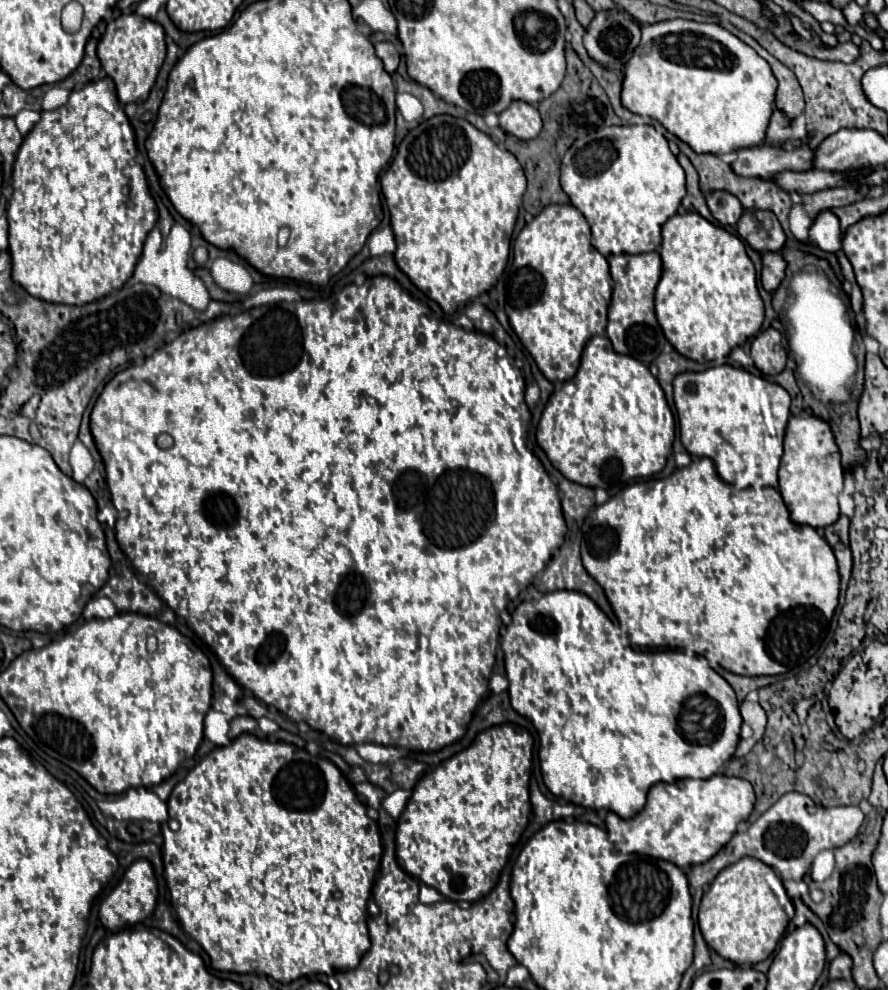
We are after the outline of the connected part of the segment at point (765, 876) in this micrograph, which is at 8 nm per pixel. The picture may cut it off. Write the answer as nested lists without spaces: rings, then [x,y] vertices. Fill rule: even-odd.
[[[744,857],[722,869],[704,893],[698,913],[698,925],[704,941],[720,957],[736,965],[754,965],[770,957],[794,917],[794,905],[788,899],[780,877],[754,857]]]

